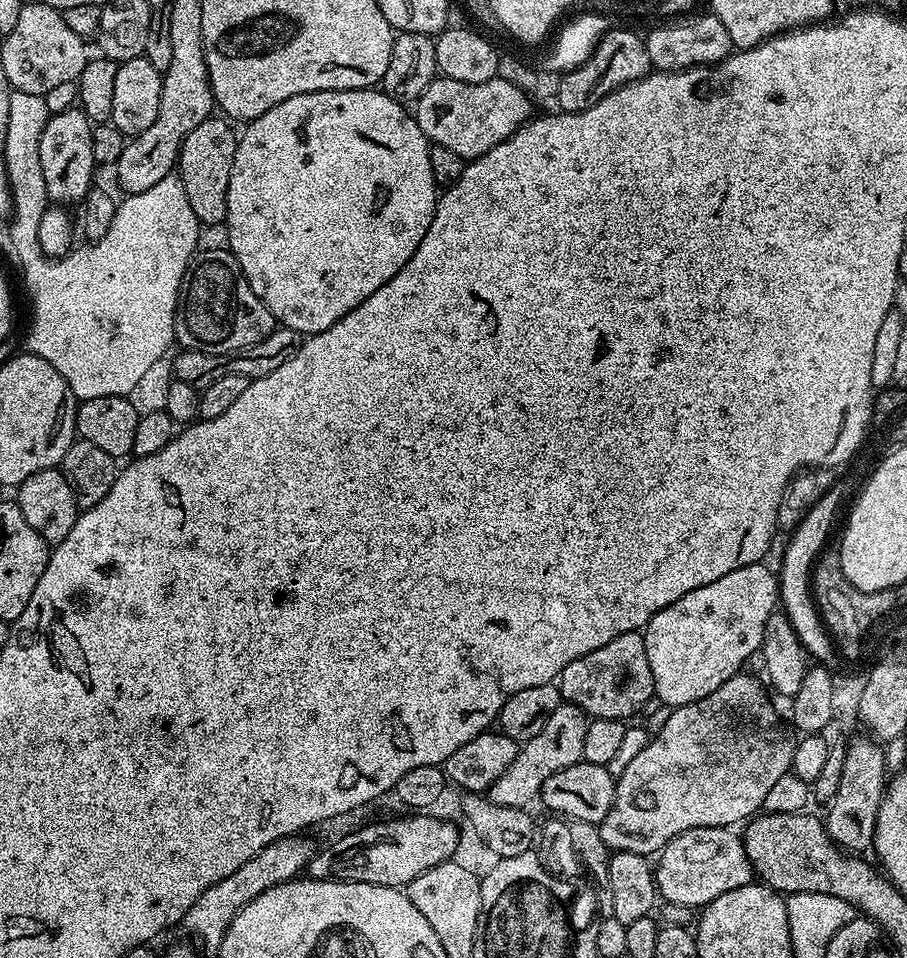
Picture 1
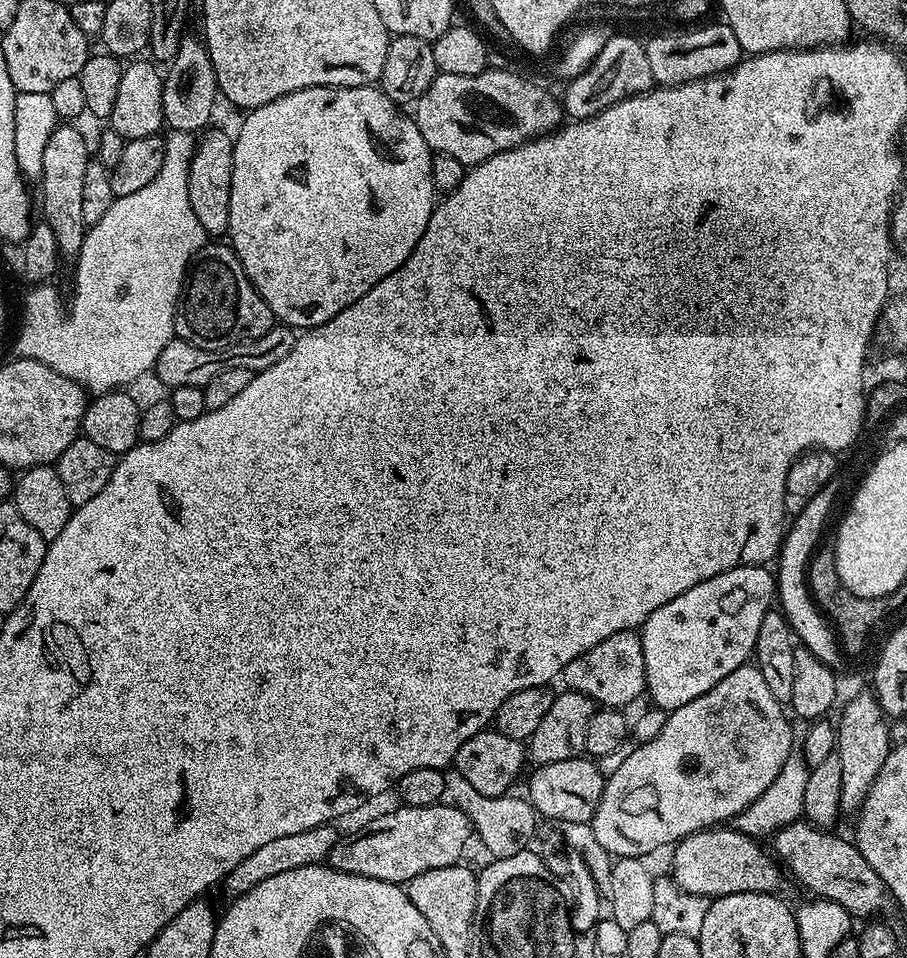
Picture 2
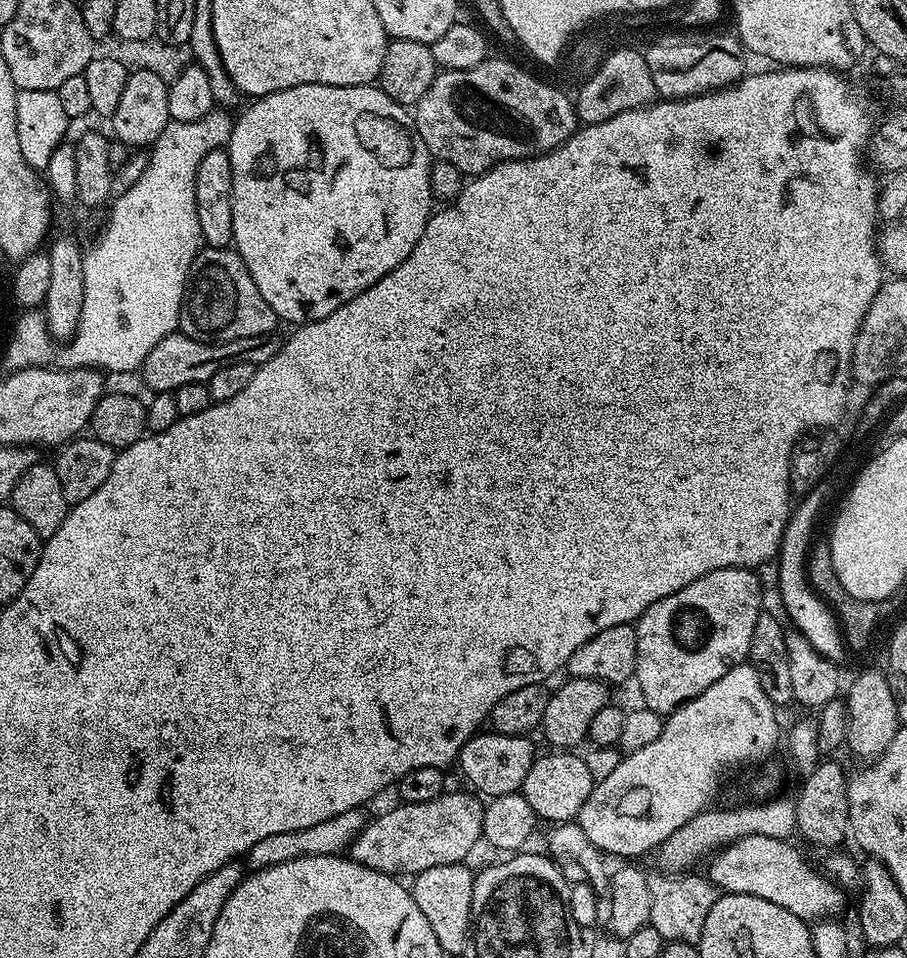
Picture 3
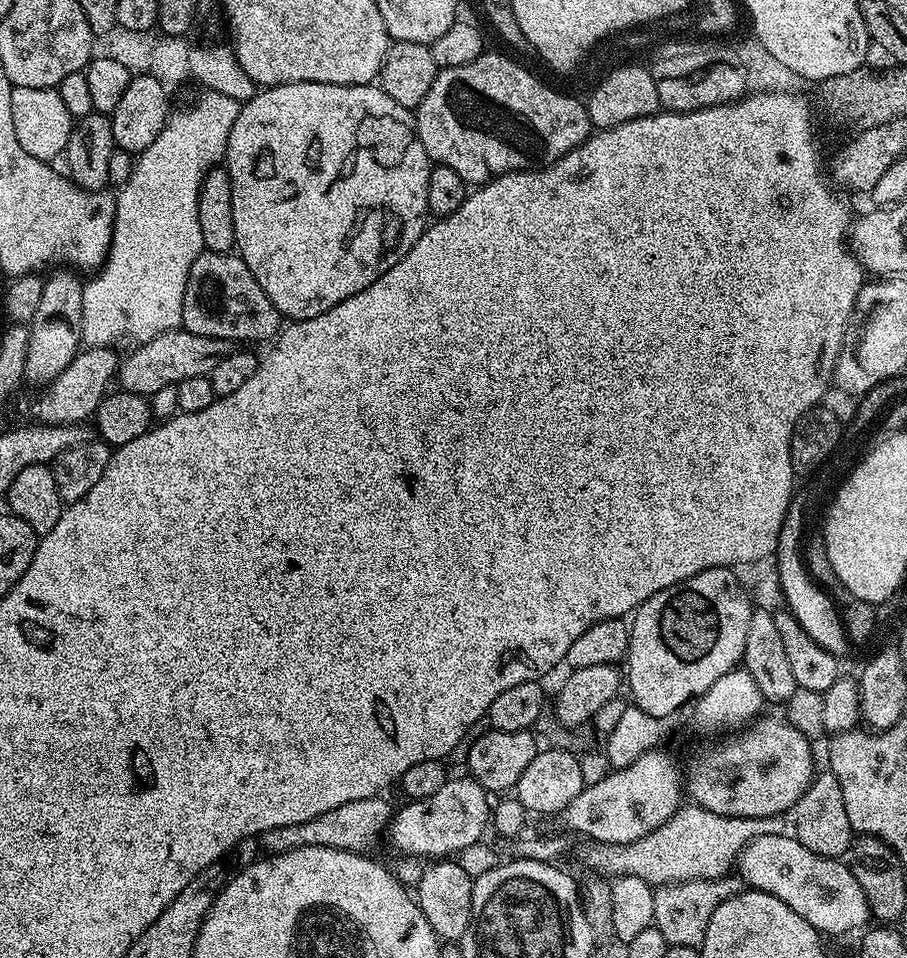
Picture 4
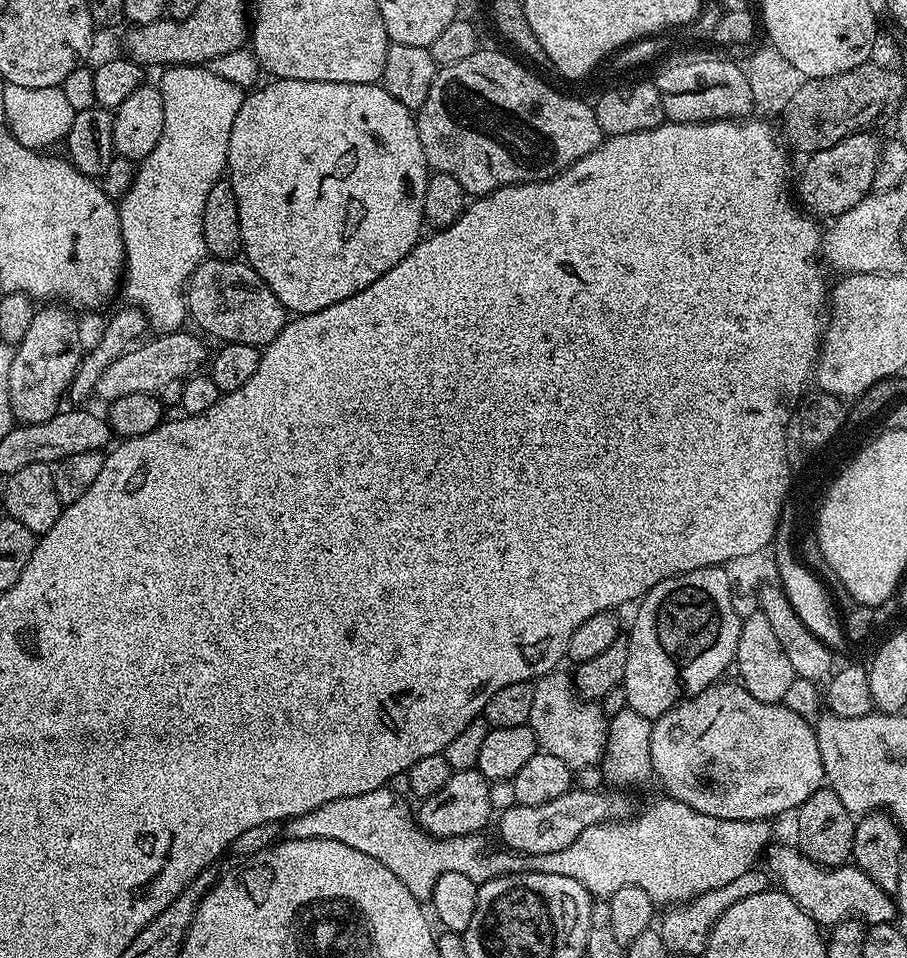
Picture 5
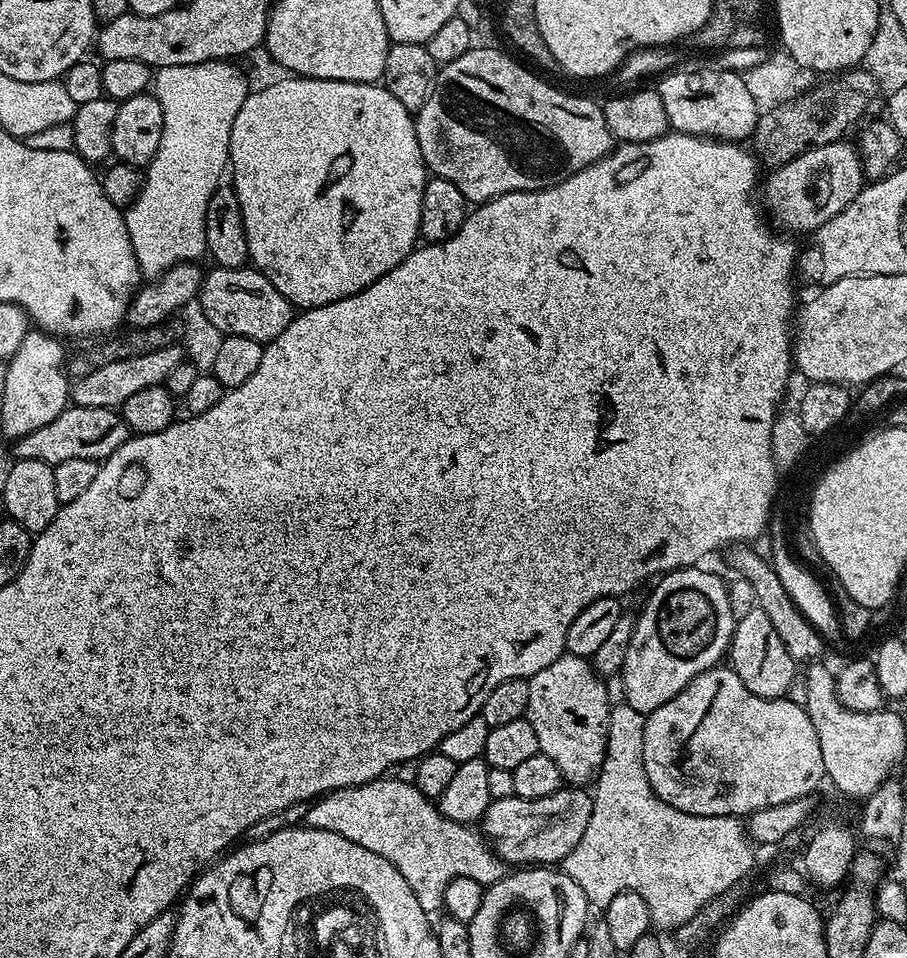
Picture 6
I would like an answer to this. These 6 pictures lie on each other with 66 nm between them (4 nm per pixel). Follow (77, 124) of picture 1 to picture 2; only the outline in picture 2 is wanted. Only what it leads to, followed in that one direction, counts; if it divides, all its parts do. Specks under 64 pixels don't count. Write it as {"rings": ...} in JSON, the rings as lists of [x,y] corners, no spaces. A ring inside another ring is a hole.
{"rings":[[[72,122],[57,123],[54,134],[46,142],[46,154],[42,158],[42,174],[38,181],[40,200],[44,203],[43,219],[58,238],[61,257],[75,258],[84,244],[86,225],[82,218],[82,185],[86,178],[86,166],[90,159],[90,144]]]}

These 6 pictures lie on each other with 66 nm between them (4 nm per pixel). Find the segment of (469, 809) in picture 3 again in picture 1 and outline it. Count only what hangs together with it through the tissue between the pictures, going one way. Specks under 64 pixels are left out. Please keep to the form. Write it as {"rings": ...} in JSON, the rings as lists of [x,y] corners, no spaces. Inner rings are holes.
{"rings":[[[404,814],[401,820],[382,820],[378,824],[368,824],[357,832],[348,832],[317,851],[316,857],[309,862],[307,875],[313,880],[349,880],[366,882],[374,886],[403,889],[418,874],[439,864],[449,863],[460,844],[460,832],[448,820],[439,820],[436,814]]]}

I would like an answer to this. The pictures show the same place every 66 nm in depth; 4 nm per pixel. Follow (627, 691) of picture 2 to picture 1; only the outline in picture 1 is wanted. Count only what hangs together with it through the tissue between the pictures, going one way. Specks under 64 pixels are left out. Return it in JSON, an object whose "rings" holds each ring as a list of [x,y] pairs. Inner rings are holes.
{"rings":[[[643,631],[627,632],[614,642],[606,642],[606,646],[598,646],[598,650],[590,650],[590,654],[582,654],[582,658],[574,658],[561,670],[558,687],[561,701],[578,706],[593,720],[631,721],[631,716],[643,713],[654,700],[654,678],[646,658]]]}

